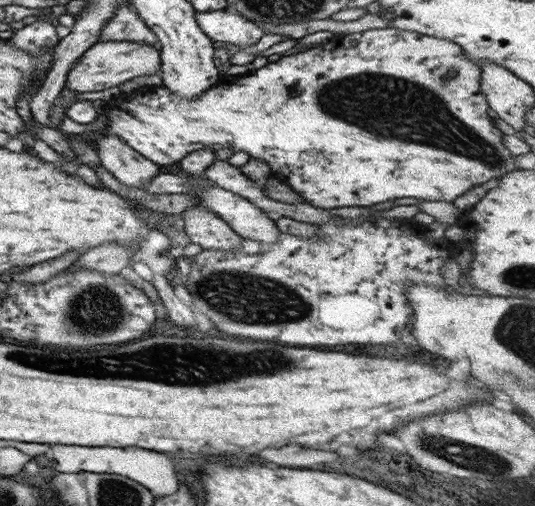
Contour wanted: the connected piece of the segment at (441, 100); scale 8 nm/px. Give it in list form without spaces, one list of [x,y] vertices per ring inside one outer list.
[[[387,26],[383,29],[370,29],[363,30],[362,32],[352,33],[352,34],[341,34],[335,35],[327,43],[318,46],[312,46],[311,48],[306,49],[306,51],[300,51],[297,53],[292,53],[291,55],[280,56],[280,58],[274,62],[267,62],[262,68],[258,70],[253,69],[248,74],[242,75],[241,77],[220,77],[217,83],[214,86],[211,86],[206,92],[199,94],[198,96],[193,96],[192,98],[181,98],[181,96],[176,96],[173,92],[170,92],[167,88],[163,86],[153,86],[148,88],[141,88],[136,90],[135,94],[132,91],[132,96],[114,96],[109,105],[105,108],[104,112],[100,116],[103,116],[106,120],[106,126],[102,130],[99,130],[98,134],[116,134],[116,138],[122,138],[130,148],[138,150],[143,157],[150,159],[150,162],[153,162],[160,169],[166,169],[170,164],[176,164],[183,156],[186,156],[189,152],[200,150],[200,149],[210,149],[212,152],[216,150],[222,150],[222,148],[228,148],[233,150],[234,153],[242,151],[249,154],[250,159],[258,159],[266,162],[270,168],[270,173],[272,177],[282,180],[287,186],[289,186],[296,194],[299,194],[302,199],[312,205],[313,207],[319,209],[330,209],[330,208],[342,208],[342,206],[372,206],[372,204],[380,204],[380,202],[386,202],[386,200],[394,200],[395,198],[420,198],[420,200],[427,201],[444,201],[444,202],[453,202],[455,198],[458,198],[460,194],[464,194],[466,190],[470,190],[472,186],[478,186],[479,184],[494,183],[496,180],[504,177],[508,173],[514,173],[517,170],[516,164],[514,162],[514,155],[503,145],[502,143],[502,132],[494,126],[491,118],[486,114],[486,110],[489,109],[485,98],[481,93],[479,87],[479,78],[480,78],[480,67],[478,64],[470,62],[463,55],[462,49],[454,42],[450,42],[445,38],[436,38],[434,36],[426,34],[418,34],[417,32],[410,32],[409,30],[398,30],[397,28],[388,28]]]

